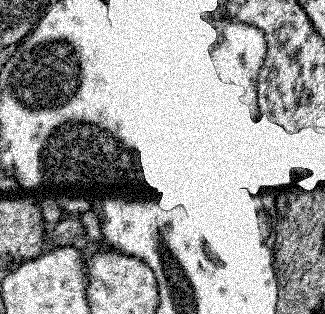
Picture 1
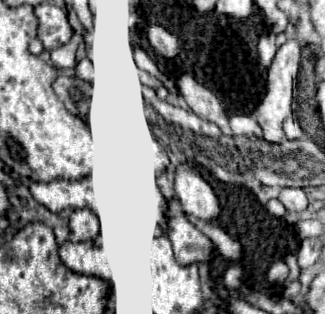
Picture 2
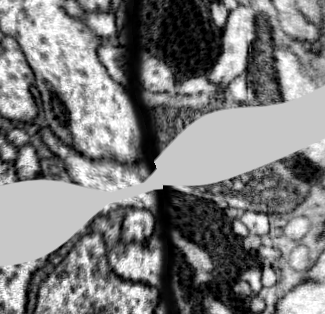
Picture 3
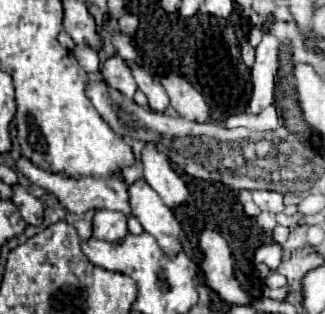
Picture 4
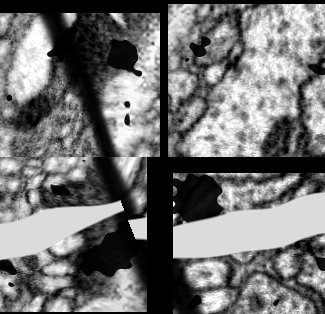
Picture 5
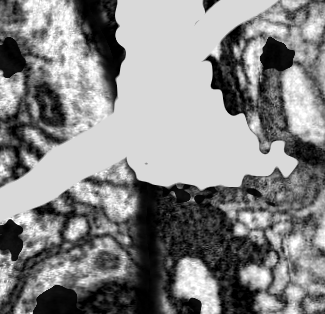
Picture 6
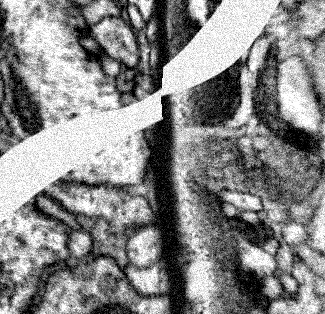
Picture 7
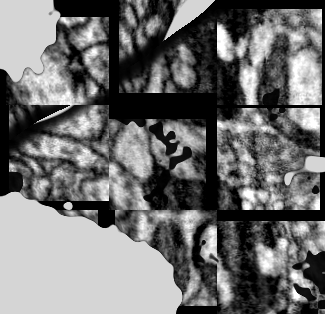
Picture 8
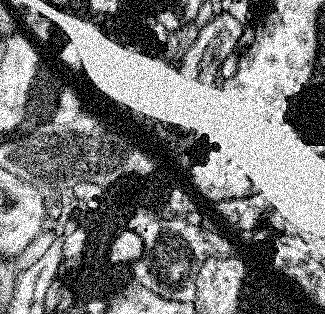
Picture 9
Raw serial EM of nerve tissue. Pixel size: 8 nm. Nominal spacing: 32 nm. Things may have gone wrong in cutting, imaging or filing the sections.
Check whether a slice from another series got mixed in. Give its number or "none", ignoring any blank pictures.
1

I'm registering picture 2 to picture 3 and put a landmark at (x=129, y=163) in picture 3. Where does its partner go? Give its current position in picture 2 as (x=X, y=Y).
(x=73, y=176)

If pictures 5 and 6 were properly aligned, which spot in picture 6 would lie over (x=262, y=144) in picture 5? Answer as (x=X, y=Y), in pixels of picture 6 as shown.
(x=68, y=116)

